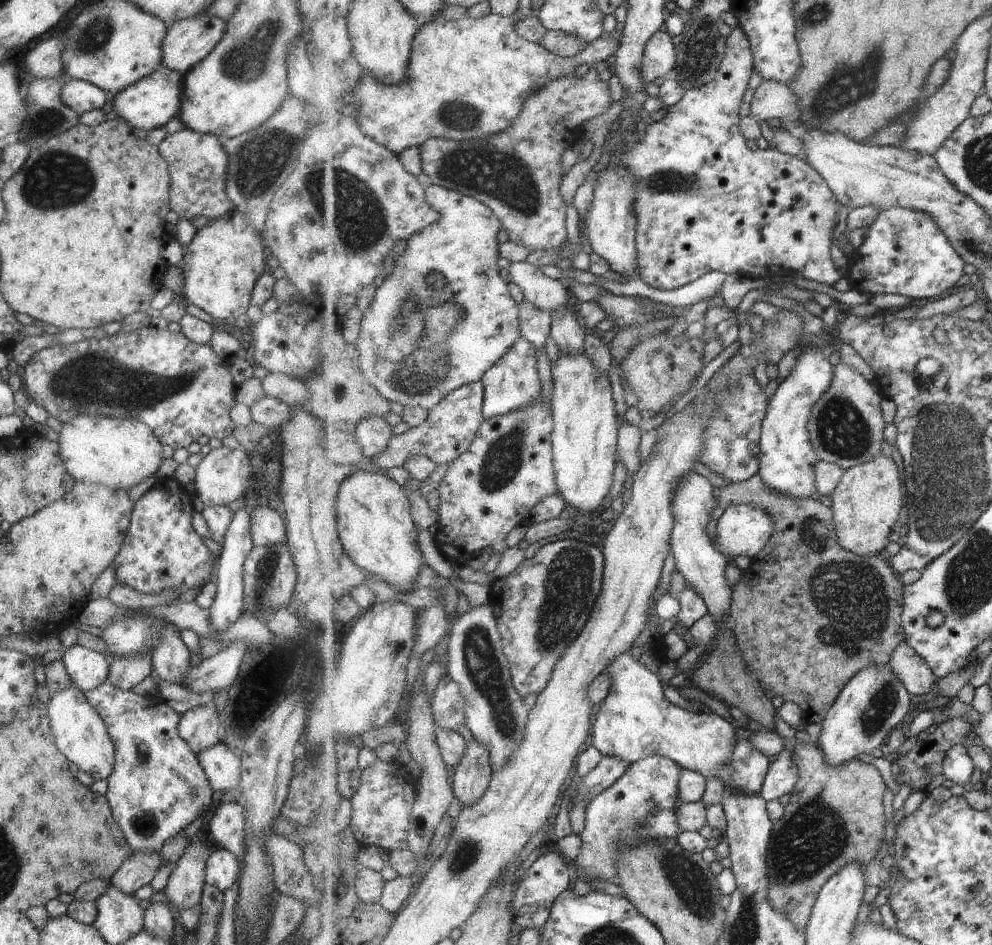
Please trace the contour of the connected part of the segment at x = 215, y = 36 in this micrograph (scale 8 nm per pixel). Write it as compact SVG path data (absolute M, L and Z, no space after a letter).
M202 13L167 25L166 36L163 36L161 50L161 65L180 74L187 73L193 64L199 63L221 40L223 32L227 30L225 20Z

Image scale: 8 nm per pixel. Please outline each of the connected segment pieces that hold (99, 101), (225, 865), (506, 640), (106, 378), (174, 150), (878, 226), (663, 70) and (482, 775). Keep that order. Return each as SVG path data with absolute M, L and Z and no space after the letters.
M69 79L61 86L60 100L77 115L89 110L107 108L109 95L83 80Z
M217 848L209 853L204 868L204 884L225 891L237 878L239 862L227 849Z
M561 540L538 549L507 577L495 579L490 585L489 605L497 616L503 649L510 664L515 690L521 698L531 693L540 695L549 686L559 660L587 626L602 595L605 560L602 550L581 540Z
M150 324L133 330L133 332L115 332L112 336L103 338L101 340L95 340L89 338L89 340L81 340L73 344L55 344L55 346L49 346L43 348L38 352L35 352L31 356L31 360L27 360L25 366L19 368L19 372L22 376L23 392L29 401L35 403L37 406L41 406L51 416L54 416L59 423L67 422L71 416L75 414L93 414L94 416L111 416L111 418L119 419L132 419L138 422L143 422L155 436L156 440L161 445L167 445L171 449L186 448L189 444L194 442L201 435L206 436L208 439L215 438L222 440L223 438L230 436L234 429L231 418L229 417L229 410L234 406L234 391L236 385L234 385L232 378L230 377L229 370L230 359L225 360L219 358L209 344L196 344L190 342L181 334L180 331L170 332L167 330L159 330L154 328Z
M181 128L168 134L157 144L159 156L167 162L169 168L169 209L177 214L179 220L191 221L197 216L204 216L209 221L231 214L235 206L225 195L225 174L227 174L227 152L223 150L221 138L214 135L200 134L191 128Z
M889 208L881 211L875 220L865 228L865 242L855 249L851 261L848 262L846 275L851 289L866 296L883 296L897 294L913 299L933 298L934 300L947 295L959 288L965 281L966 262L951 244L950 237L939 228L933 216L927 212L919 212L911 208Z
M664 28L659 30L646 48L646 59L643 62L643 76L648 82L656 82L674 72L678 60L678 46Z
M473 737L467 742L467 752L461 758L461 764L454 770L452 788L462 808L477 804L490 788L494 775L490 749Z

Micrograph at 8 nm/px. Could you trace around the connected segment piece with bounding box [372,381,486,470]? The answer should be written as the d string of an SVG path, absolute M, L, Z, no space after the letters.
M482 381L465 384L455 392L451 392L451 395L447 396L438 407L430 411L430 416L425 424L409 428L402 435L393 436L387 450L381 456L372 458L373 462L379 464L379 468L391 470L391 468L405 466L405 462L415 454L422 454L437 465L451 463L459 459L469 451L475 436L479 434L479 428L483 426L485 397L486 387Z

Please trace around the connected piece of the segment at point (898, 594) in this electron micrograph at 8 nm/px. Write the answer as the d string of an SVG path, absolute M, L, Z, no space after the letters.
M760 475L747 480L746 483L729 483L722 488L714 488L715 498L719 502L718 506L727 509L731 504L753 504L767 508L767 512L771 512L771 516L775 520L775 534L762 552L755 556L753 563L747 571L743 571L743 577L734 587L734 599L731 606L730 619L733 629L731 632L737 640L737 646L741 648L743 660L747 662L749 670L755 674L757 680L761 684L761 688L768 694L779 696L784 702L795 702L801 706L807 723L822 723L826 719L826 715L834 707L839 696L842 695L843 688L854 679L857 672L863 671L863 668L869 668L873 664L883 666L890 665L891 656L895 650L906 641L906 633L903 629L902 615L904 610L904 584L901 577L894 570L894 566L887 556L884 554L871 556L860 556L843 548L839 544L838 533L835 528L835 510L831 508L831 503L822 497L819 500L813 498L798 498L775 492L771 486L767 486L766 481Z

